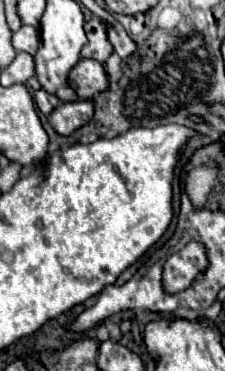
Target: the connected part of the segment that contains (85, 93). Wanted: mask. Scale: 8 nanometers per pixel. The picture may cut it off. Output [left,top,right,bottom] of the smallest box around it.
[69,59,109,99]

